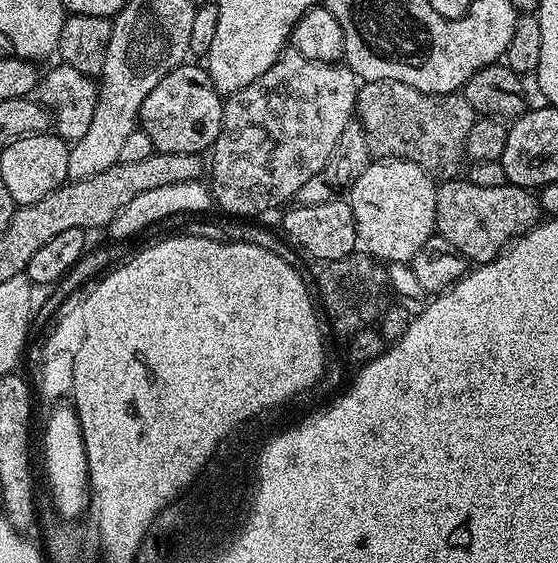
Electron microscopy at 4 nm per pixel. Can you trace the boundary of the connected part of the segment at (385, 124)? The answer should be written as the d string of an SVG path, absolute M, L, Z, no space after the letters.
M369 80L359 84L355 111L376 157L408 160L428 170L440 168L447 178L460 175L459 163L464 163L467 151L465 138L477 119L473 106L461 94L432 96L405 82Z

